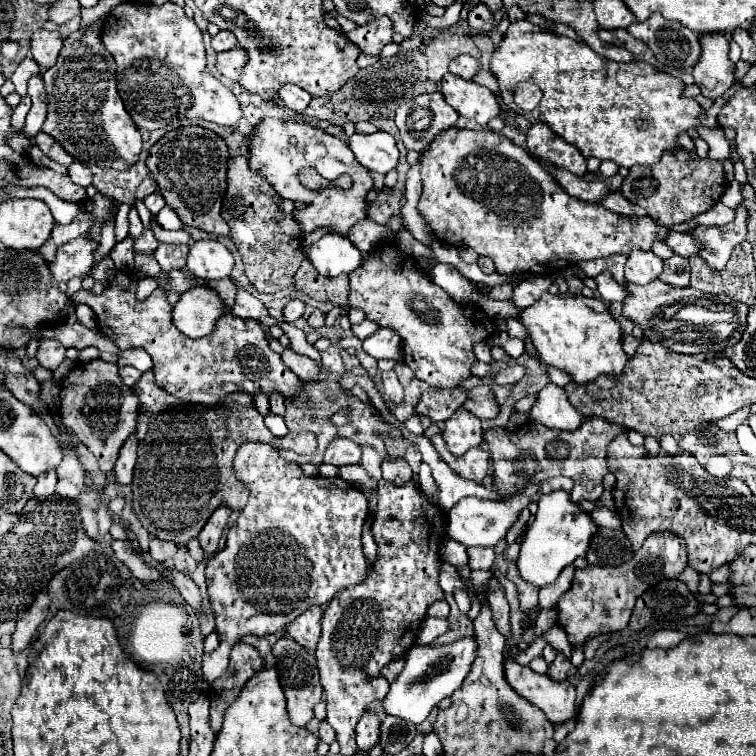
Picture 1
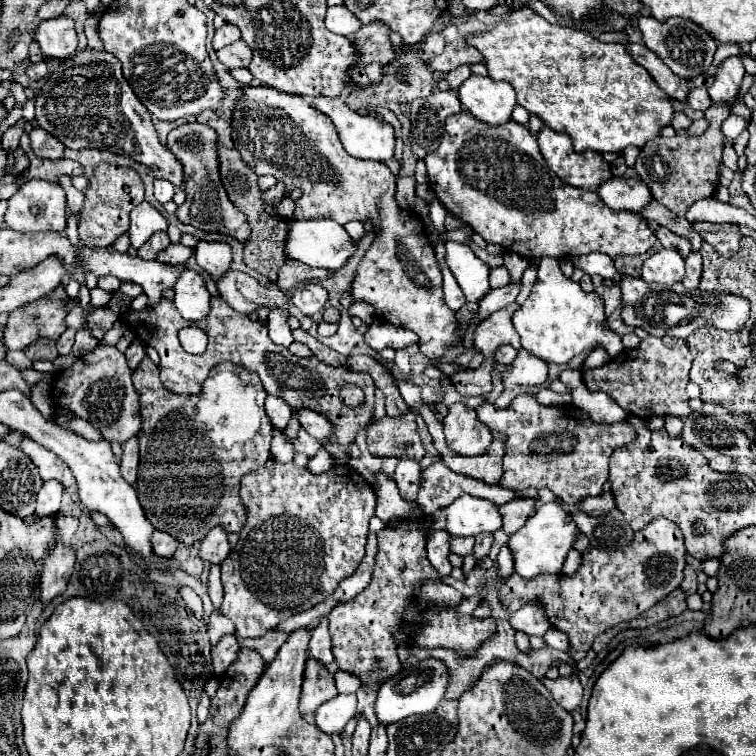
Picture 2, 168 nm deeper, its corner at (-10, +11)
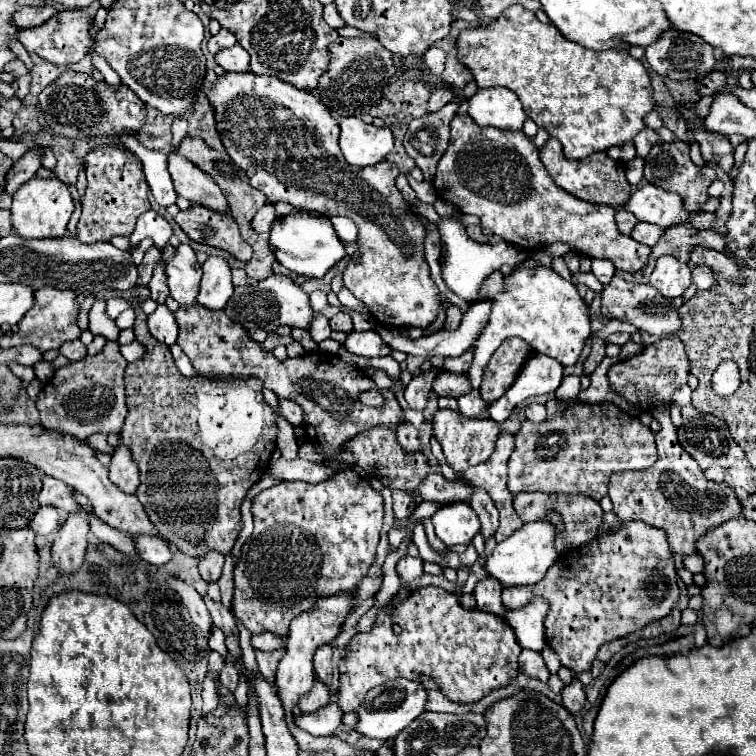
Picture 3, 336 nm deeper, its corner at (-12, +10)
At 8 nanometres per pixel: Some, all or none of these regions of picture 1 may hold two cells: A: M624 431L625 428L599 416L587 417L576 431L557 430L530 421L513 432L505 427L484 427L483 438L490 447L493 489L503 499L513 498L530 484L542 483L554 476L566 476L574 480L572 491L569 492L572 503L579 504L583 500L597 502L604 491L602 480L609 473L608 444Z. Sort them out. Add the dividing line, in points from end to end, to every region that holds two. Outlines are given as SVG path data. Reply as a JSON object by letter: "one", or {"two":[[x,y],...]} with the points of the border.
{"A":"one"}

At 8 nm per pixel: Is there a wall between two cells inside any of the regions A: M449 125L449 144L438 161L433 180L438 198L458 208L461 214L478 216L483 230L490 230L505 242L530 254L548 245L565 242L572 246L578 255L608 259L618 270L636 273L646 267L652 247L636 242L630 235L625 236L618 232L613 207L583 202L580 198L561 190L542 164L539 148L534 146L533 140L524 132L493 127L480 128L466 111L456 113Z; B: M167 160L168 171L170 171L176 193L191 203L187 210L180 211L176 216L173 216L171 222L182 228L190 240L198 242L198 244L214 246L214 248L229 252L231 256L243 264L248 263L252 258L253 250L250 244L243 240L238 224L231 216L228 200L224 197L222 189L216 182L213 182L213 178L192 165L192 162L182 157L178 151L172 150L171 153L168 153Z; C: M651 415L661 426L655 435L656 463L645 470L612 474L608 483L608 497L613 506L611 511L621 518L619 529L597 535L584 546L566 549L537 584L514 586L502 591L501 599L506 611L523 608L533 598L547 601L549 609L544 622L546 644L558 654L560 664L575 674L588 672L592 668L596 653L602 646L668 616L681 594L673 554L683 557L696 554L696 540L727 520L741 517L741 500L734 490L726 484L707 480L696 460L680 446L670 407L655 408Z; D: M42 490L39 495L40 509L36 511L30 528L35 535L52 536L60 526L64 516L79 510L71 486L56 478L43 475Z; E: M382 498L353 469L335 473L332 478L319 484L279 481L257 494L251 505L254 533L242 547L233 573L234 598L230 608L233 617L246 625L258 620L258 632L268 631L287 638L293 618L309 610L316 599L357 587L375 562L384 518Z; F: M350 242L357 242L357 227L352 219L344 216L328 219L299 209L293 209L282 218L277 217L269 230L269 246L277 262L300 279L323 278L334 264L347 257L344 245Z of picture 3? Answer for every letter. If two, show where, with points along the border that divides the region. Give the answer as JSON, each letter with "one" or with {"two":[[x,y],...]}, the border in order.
{"A":"one","B":{"two":[[191,203],[199,203],[214,211],[230,215]]},"C":{"two":[[621,521],[644,521],[661,529],[666,534],[667,544],[673,553]]},"D":{"two":[[40,507],[51,505],[62,517]]},"E":"one","F":{"two":[[329,219],[335,234],[344,244]]}}

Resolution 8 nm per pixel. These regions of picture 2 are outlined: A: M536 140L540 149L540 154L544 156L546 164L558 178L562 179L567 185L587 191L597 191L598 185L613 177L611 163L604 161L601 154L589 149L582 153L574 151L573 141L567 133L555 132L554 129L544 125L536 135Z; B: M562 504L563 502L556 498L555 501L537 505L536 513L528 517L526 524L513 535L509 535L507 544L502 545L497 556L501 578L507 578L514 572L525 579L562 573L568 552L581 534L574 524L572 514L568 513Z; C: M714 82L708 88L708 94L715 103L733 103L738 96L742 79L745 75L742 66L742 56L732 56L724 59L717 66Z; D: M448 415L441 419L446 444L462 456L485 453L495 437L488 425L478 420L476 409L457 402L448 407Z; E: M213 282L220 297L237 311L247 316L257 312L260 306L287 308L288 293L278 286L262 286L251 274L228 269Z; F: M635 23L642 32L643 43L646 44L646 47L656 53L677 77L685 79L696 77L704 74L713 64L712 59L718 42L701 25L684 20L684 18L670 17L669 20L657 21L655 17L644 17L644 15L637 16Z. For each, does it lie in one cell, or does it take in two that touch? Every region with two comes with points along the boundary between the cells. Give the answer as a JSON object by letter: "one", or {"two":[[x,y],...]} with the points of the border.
{"A":"one","B":{"two":[[507,544],[513,557],[514,571]]},"C":"one","D":"one","E":"one","F":"one"}

